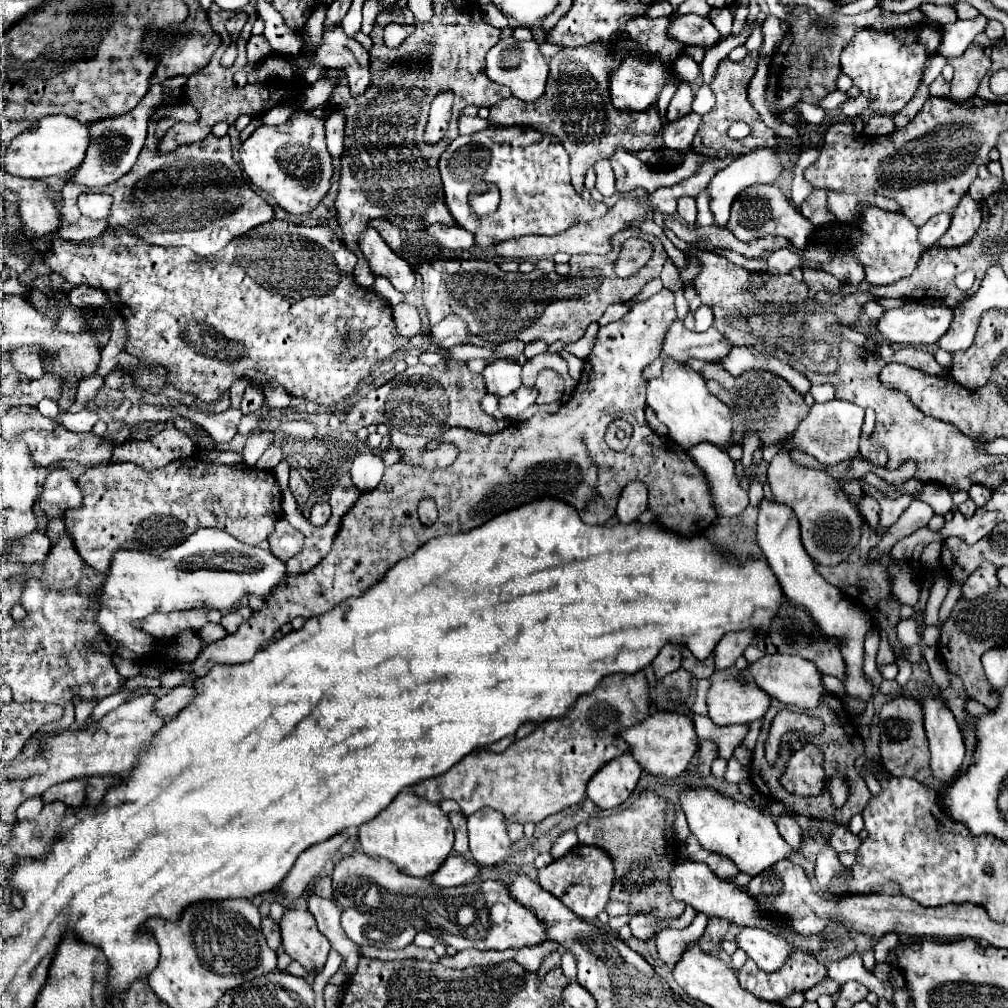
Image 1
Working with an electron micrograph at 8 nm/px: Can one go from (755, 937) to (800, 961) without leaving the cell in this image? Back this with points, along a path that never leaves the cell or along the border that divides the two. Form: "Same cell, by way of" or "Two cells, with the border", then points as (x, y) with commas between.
Two cells, with the border (748, 959), (754, 961), (754, 963), (761, 970), (771, 973), (783, 969), (784, 963), (787, 963), (787, 960), (789, 960), (789, 958), (798, 949)

